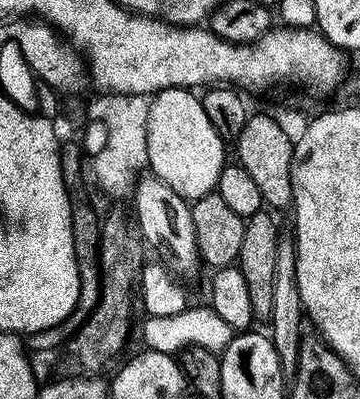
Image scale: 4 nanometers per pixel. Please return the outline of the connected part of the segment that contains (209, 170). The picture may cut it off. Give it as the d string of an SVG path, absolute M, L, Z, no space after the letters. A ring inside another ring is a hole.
M169 87L150 99L147 129L149 170L183 198L193 201L211 194L228 163L224 141L212 129L201 98L185 87Z

